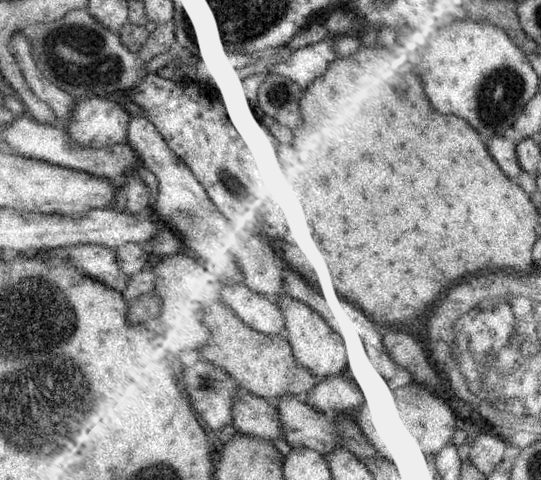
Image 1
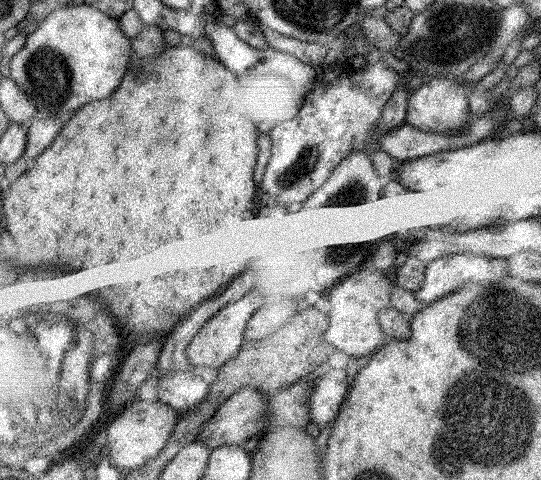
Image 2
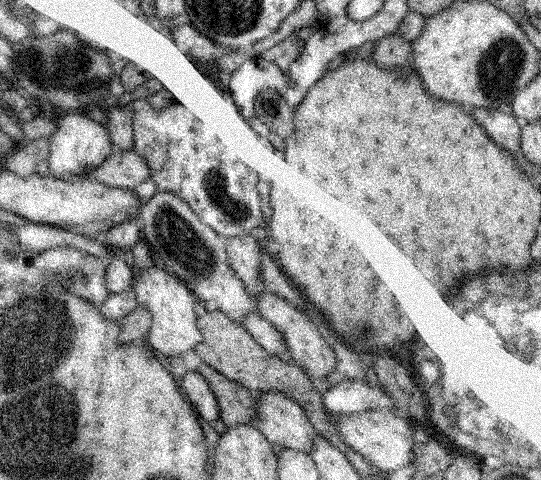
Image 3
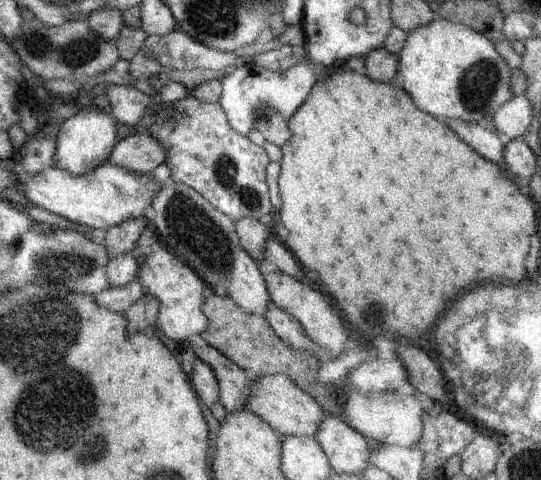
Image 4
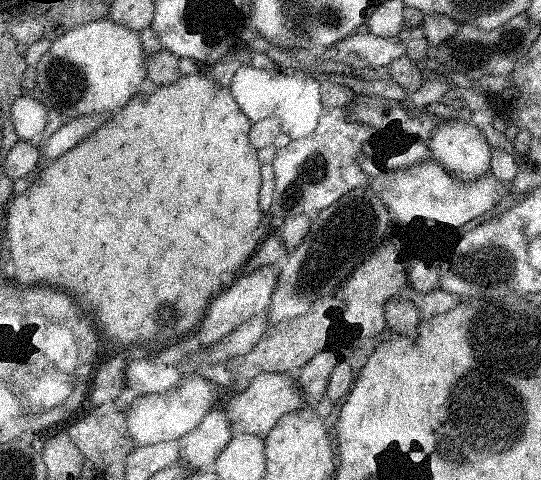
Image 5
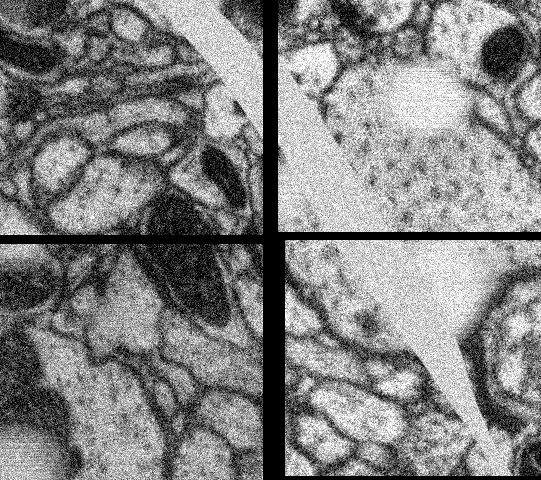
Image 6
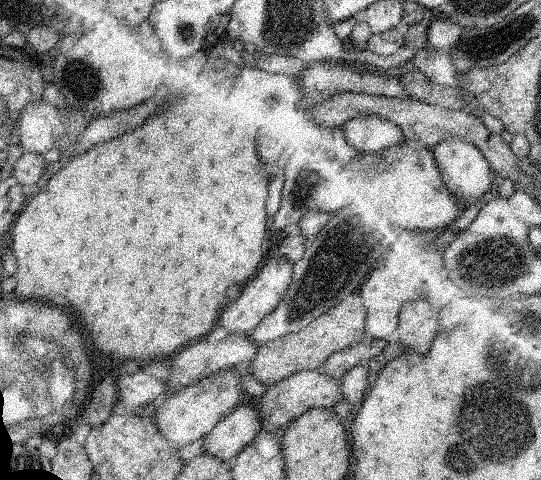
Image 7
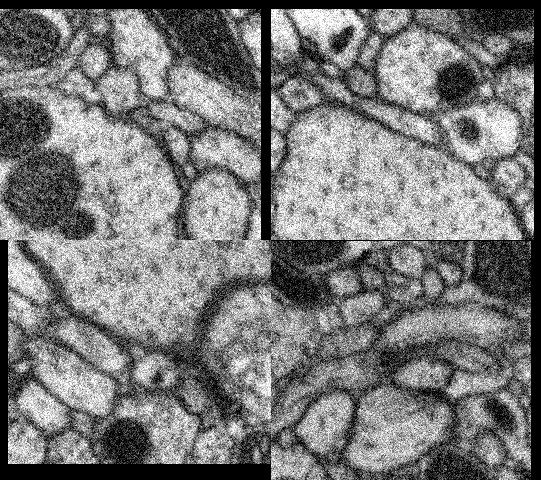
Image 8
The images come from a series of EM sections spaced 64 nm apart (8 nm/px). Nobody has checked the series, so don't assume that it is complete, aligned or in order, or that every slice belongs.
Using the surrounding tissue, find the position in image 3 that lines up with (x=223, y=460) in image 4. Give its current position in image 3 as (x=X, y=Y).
(x=217, y=467)

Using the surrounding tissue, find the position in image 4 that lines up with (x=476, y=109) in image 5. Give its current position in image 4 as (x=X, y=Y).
(x=64, y=109)

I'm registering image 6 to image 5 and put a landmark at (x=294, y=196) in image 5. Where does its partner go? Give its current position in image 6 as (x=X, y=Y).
(x=232, y=194)

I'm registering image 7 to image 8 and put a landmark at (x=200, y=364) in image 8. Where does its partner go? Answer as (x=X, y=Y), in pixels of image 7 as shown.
(x=84, y=385)

